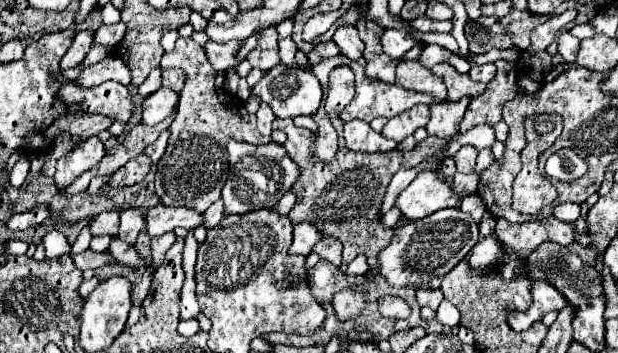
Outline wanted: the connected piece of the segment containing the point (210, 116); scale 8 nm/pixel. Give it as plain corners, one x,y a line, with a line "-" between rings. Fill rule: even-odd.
179,38
173,52
163,54
160,62
162,70
179,68
185,72
185,86
179,94
179,112
169,126
169,144
163,158
157,164
155,192
165,206
187,206
203,214
213,202
219,200
221,188
227,178
225,144
229,140
267,144
269,140
259,134
255,126
255,116
243,112
239,100
229,102
231,96
223,88
223,72
211,68
205,52
191,38

